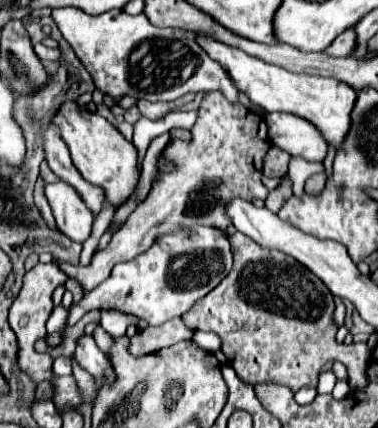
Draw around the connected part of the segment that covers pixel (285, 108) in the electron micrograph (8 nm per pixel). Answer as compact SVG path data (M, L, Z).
M198 35L198 43L212 59L216 59L226 69L234 85L240 91L244 91L250 97L250 101L258 103L266 111L282 111L282 113L292 113L306 119L308 123L318 127L318 131L322 133L322 137L330 147L334 147L336 151L342 149L342 143L350 131L350 113L358 99L352 87L348 87L346 83L336 83L336 79L290 73L282 67L268 65L262 59L256 59L236 47L224 45L204 35Z

